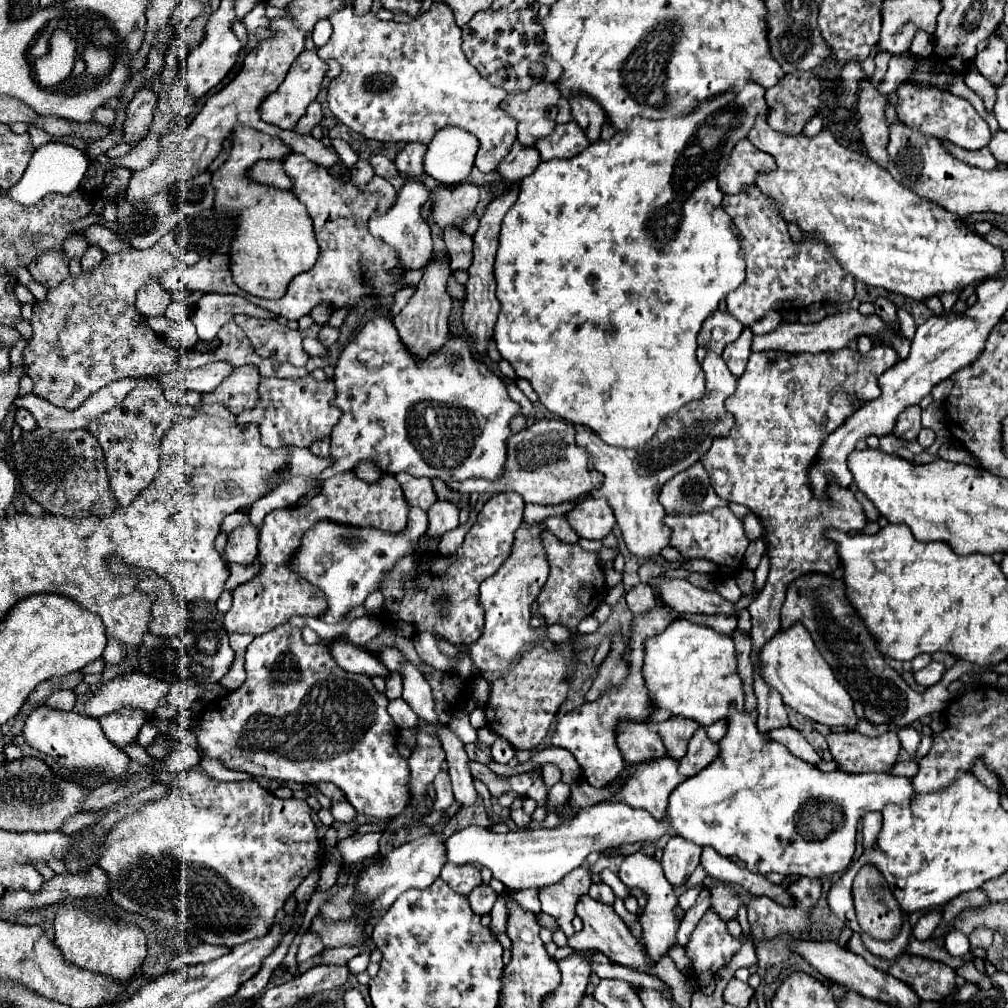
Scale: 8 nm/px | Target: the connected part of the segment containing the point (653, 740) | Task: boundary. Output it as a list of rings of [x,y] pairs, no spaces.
[[[620,723],[618,747],[630,763],[646,763],[668,755],[656,727],[648,723]]]

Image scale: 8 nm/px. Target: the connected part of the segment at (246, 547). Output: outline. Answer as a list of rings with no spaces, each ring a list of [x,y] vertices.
[[[246,521],[244,525],[228,533],[226,561],[252,565],[252,561],[256,559],[256,545],[258,545],[258,527],[252,521]]]

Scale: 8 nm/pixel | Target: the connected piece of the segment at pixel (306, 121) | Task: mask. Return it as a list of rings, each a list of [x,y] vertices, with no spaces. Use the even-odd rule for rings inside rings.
[[[314,101],[314,103],[308,107],[306,115],[298,121],[296,131],[298,131],[298,133],[304,133],[304,135],[310,135],[310,131],[312,131],[320,121],[322,121],[322,109],[320,109],[320,103]]]

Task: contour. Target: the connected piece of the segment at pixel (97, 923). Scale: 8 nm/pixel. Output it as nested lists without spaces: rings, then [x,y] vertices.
[[[62,907],[54,919],[54,945],[62,951],[68,963],[110,977],[116,983],[126,983],[142,971],[146,957],[146,935],[134,923],[116,921],[104,915],[88,915],[84,909]]]

